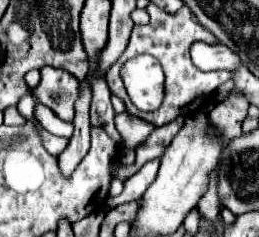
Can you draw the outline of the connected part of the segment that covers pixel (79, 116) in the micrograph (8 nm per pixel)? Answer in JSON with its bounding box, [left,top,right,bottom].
[58,80,92,176]

